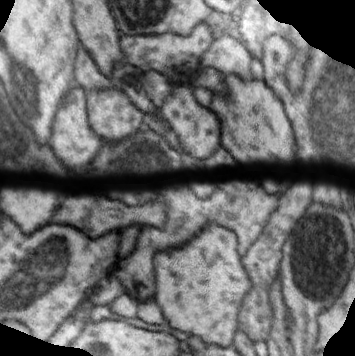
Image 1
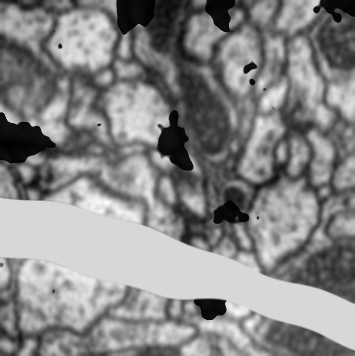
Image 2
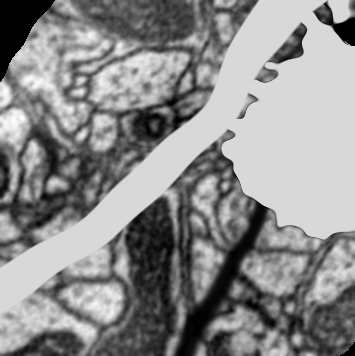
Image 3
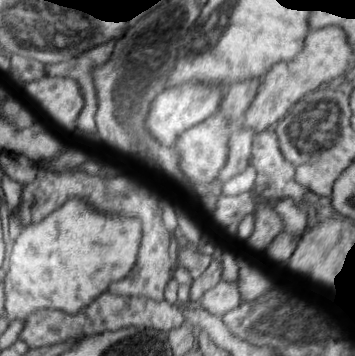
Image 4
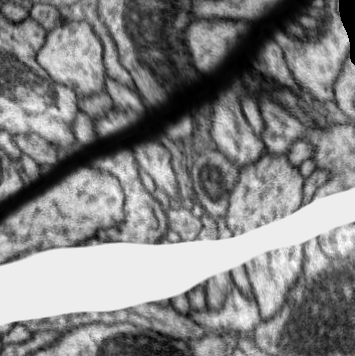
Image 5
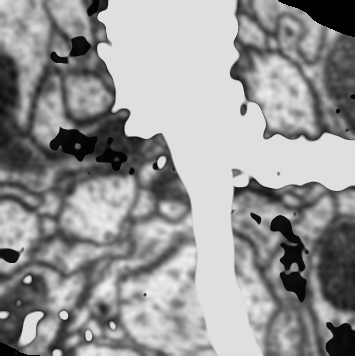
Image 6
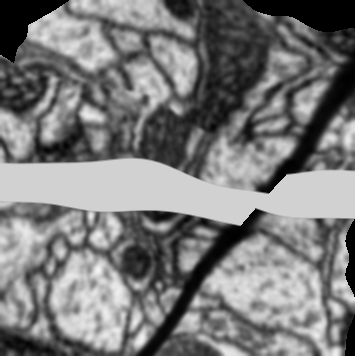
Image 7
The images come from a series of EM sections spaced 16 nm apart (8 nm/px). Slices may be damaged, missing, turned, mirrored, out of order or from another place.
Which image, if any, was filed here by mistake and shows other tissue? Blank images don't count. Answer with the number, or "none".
none

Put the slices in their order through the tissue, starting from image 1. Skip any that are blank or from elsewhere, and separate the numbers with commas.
1, 6, 2, 4, 5, 7, 3

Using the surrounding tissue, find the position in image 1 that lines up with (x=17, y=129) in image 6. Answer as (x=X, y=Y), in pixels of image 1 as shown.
(x=36, y=137)

